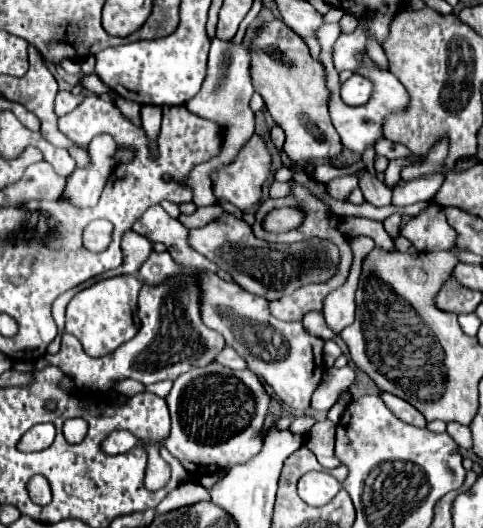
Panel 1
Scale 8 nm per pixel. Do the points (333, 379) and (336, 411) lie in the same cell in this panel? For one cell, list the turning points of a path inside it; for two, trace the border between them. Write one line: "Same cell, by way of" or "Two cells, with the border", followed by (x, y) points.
Two cells, with the border (328, 412), (338, 402), (338, 399), (341, 398), (341, 396), (348, 390)

